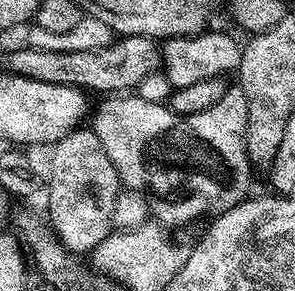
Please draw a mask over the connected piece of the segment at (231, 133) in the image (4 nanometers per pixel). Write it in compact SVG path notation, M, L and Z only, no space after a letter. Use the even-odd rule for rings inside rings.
M238 86L228 87L227 92L217 102L217 106L209 106L209 110L201 110L201 114L178 116L166 103L154 104L145 102L138 94L124 95L124 100L107 98L99 109L94 109L93 131L101 142L105 154L109 154L109 162L117 170L120 181L128 189L144 190L152 188L159 196L167 196L175 208L167 212L167 220L171 224L187 224L190 220L199 220L202 216L214 218L221 212L228 212L243 200L248 199L251 188L253 169L245 150L245 126L249 118L249 106L245 102L245 94Z

